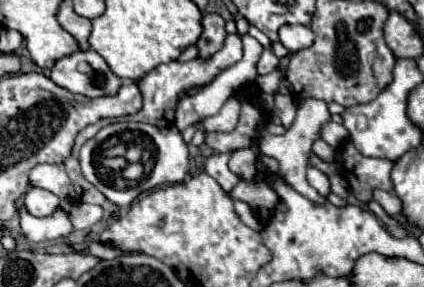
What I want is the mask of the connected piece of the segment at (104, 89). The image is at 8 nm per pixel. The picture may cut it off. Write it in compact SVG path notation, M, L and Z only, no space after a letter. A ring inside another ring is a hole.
M77 50L69 56L63 56L55 62L53 70L51 70L51 76L49 76L55 84L67 88L69 92L73 94L83 94L87 98L99 98L99 96L109 96L109 94L115 94L121 86L121 78L117 78L109 66L105 66L105 60L93 52L93 50Z

